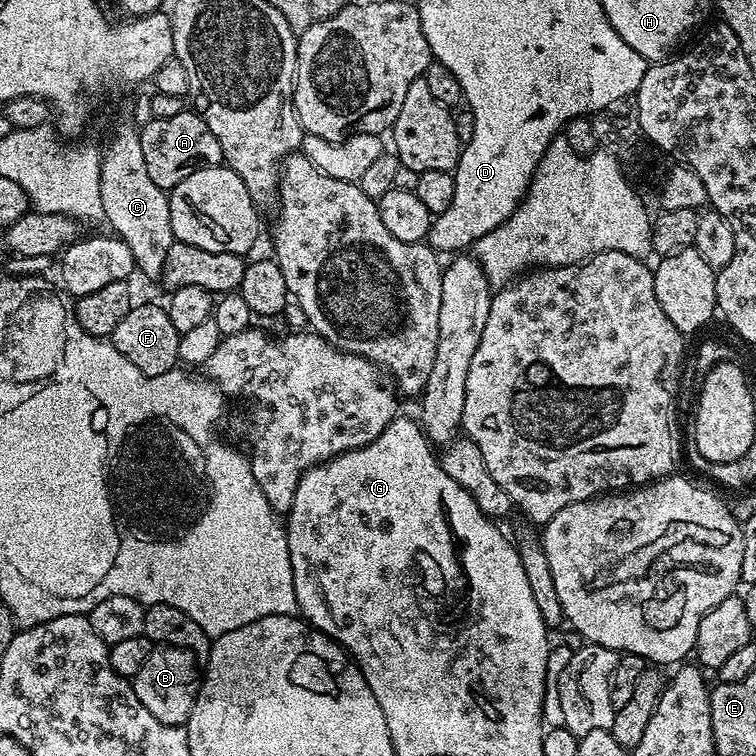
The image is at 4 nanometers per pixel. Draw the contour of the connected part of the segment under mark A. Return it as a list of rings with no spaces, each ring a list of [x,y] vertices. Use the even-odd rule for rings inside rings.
[[[185,110],[174,114],[174,118],[153,118],[139,129],[142,155],[146,161],[146,171],[154,186],[171,190],[182,178],[203,168],[218,168],[224,164],[222,146],[214,138],[210,126],[195,110]]]

